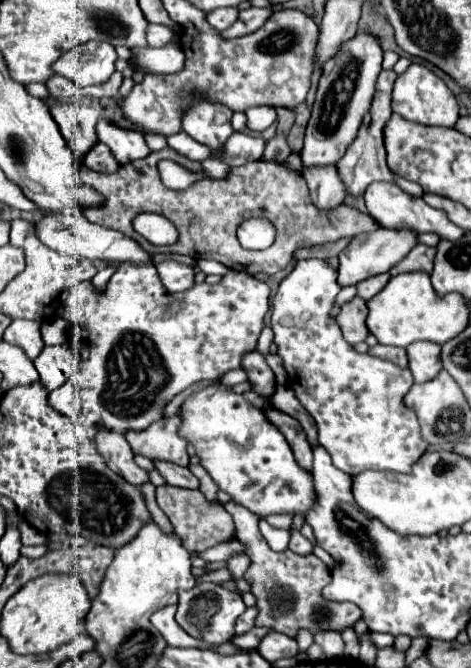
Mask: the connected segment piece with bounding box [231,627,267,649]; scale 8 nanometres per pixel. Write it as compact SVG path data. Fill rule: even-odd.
M253 627L253 629L247 631L245 635L237 635L231 643L239 645L239 647L243 647L243 649L255 649L265 635L267 635L267 631L263 631L263 629L259 629L259 627Z

